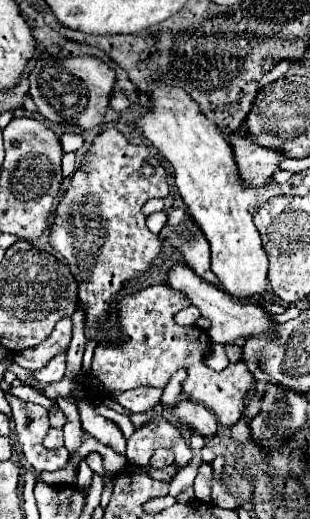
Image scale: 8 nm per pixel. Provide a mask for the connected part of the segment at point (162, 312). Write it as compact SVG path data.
M150 285L118 301L120 341L104 341L96 347L90 371L76 377L84 395L88 399L104 399L142 385L164 389L178 369L186 369L188 377L182 381L184 397L210 409L220 425L232 427L244 411L242 397L252 387L254 377L242 363L228 365L222 371L214 371L206 365L212 347L208 333L200 327L182 327L174 321L174 315L188 305L188 299L172 293L166 285Z

